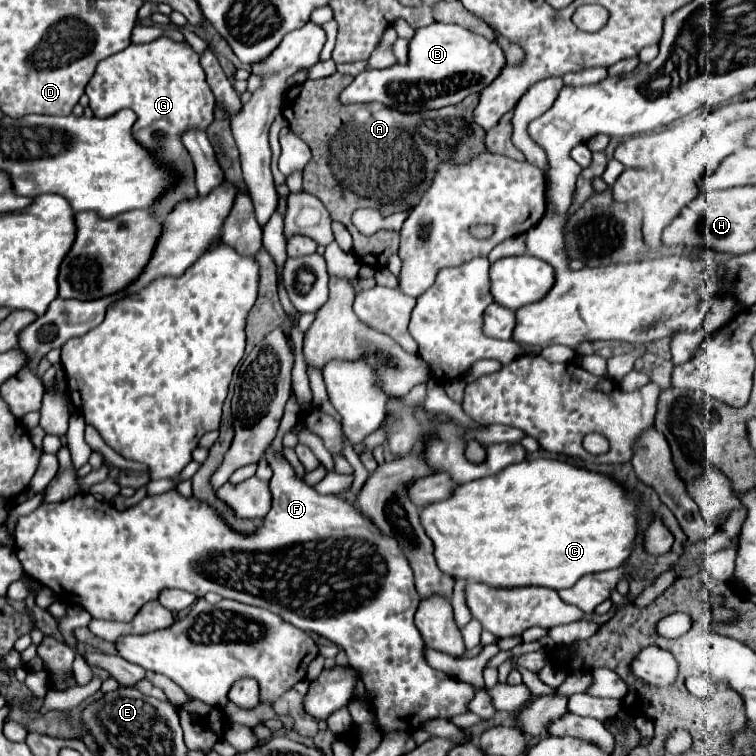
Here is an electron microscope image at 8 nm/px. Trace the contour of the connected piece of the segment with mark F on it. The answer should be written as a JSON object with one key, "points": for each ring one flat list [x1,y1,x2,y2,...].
{"points":[[272,450,266,452,266,458,268,458,268,462,270,462,270,466,274,470,274,476,270,480,270,490,272,490,274,502,272,502,270,514,262,522,262,528,258,528,256,534,252,534,252,536,242,536,242,534,234,532,232,528,228,528,224,524,224,520,220,518,220,514,214,508,210,508,204,502,198,502,196,498,182,498,176,490,170,490,170,492,154,496,154,498,144,498,136,506,132,506,128,510,122,510,122,512,116,510,108,502,98,502,92,494,80,492,74,498,68,498,68,500,58,502,58,504,40,504,32,514,22,516,18,520,18,526,16,526,16,556,22,562,24,572,30,578,34,578,40,584,48,586,56,594,56,598,60,602,64,602,64,604,66,602,74,602,74,604,80,604,80,606,84,604,84,608,90,612,92,618,130,622,130,618,134,618,134,614,146,602,156,600,158,594,160,594,160,590,164,590,164,588,188,590,188,592,196,594,198,598,204,596,206,592,216,592,222,598,230,598,230,600,238,600,242,604,250,604,250,606,260,606,260,608,272,610,278,616,282,616,286,622,298,626,300,630,304,630,304,632,316,632,316,634,328,638,330,642,338,644,346,652,346,656,350,660,350,666,358,668,358,672,362,674,362,682,364,682,366,690,376,696,374,702,372,702,372,706,374,706,374,712,376,712,376,724,378,724,378,728,384,734,388,734,392,730,414,732,426,720,432,720,432,718,446,718,446,720,450,720,456,714,464,714,466,712,466,702,470,702,470,698,474,696,474,688,472,688,472,684,460,682,460,680,456,680,456,678,452,678,452,676,448,676,444,672,438,672,438,670,434,670,434,668,428,666,428,662,424,658,424,650,426,650,424,640,422,640,418,628,414,626,414,614,418,610,420,596,418,596,418,592,414,588,414,574,412,574,410,562,402,554,402,548,400,548,398,540,392,538,392,536,382,534,374,526,374,522,370,518,366,518,360,512,360,508,356,508,354,504,350,504,344,496,338,496,338,494,322,496,312,486,308,486,304,480,298,480,296,474,294,474,294,468,288,464,286,458,274,454]]}

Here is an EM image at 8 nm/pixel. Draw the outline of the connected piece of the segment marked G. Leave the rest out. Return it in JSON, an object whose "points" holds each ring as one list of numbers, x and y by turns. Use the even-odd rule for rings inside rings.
{"points":[[160,36,148,44,130,44,98,64,86,86,86,94,90,98,90,108,98,118,106,118,120,108,134,110,138,116,134,136,160,160,168,162,176,172,180,172,178,186,158,202,156,214,166,216,178,198,190,198,196,194,194,166,188,150,182,146,180,134,188,128,206,130,214,120,216,98,206,84,198,54,188,44,174,42,168,36]]}

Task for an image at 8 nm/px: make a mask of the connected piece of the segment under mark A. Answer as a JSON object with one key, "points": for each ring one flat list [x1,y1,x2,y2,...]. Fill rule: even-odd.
{"points":[[336,72,316,82,306,80,304,84,292,86,286,94,282,116,290,130,304,140,312,152,304,170,304,176,308,176,306,190,320,198,332,220,344,224,352,234,356,258,362,264,380,270,386,266,388,258,398,252,400,234,388,230,380,230,372,236,360,234,352,224,354,210,374,208,382,214,382,218,386,218,398,212,398,206,402,206,402,210,414,208,422,194,430,188,438,162,468,162,474,154,486,152,486,132,472,120,478,94,470,94,456,106,448,106,446,118,424,120,422,116,402,114,382,104,342,106,338,102,338,94,346,84,350,84,350,76],[370,180,386,180,386,192,376,186,378,182]]}

